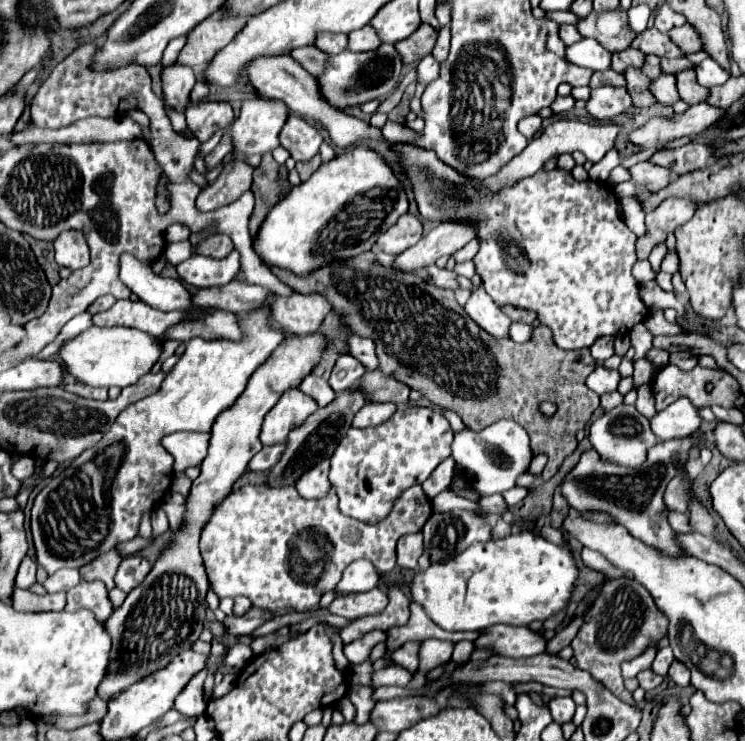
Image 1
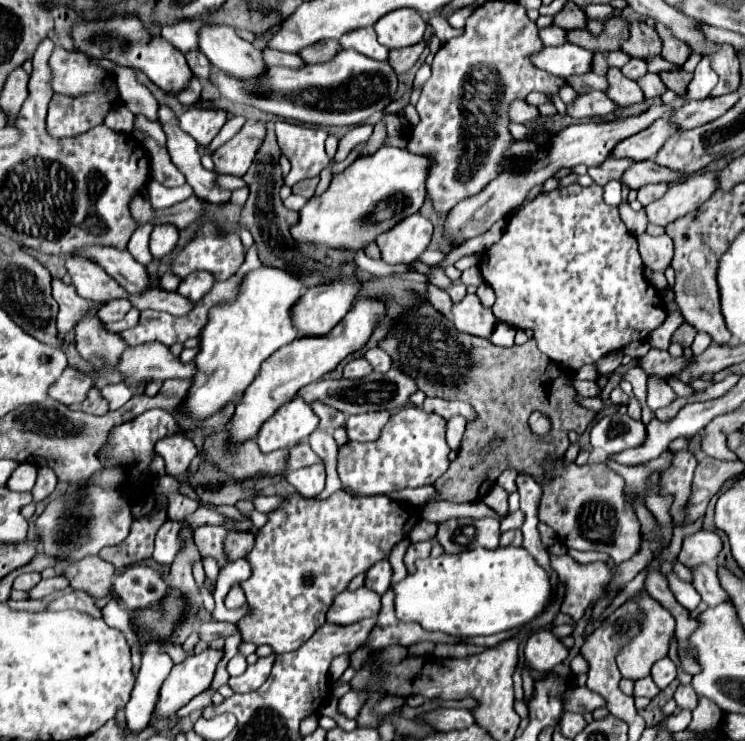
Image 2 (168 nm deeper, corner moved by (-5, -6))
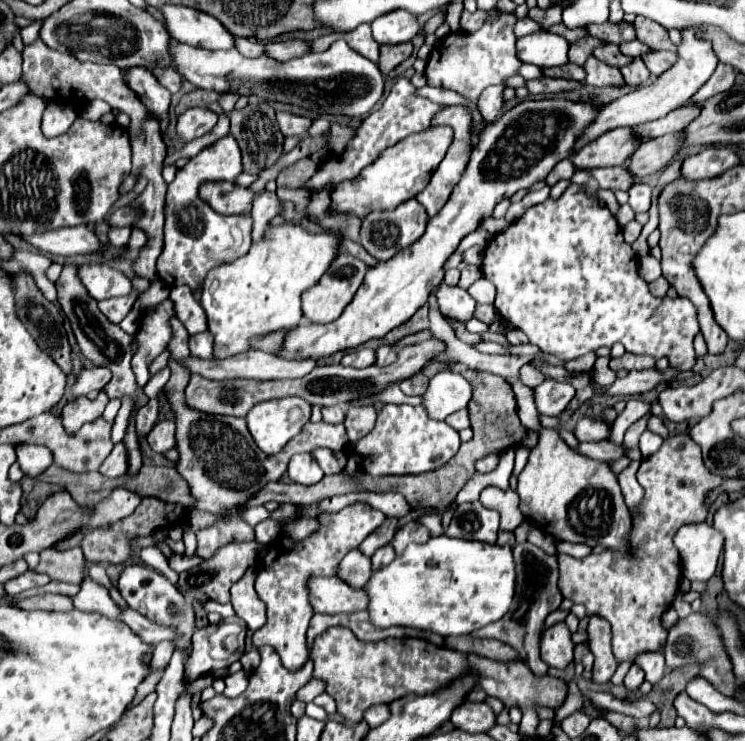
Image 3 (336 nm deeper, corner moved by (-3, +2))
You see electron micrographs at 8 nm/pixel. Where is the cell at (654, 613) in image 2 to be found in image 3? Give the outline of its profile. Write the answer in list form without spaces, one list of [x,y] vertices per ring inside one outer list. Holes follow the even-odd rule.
[[[676,434],[676,436],[670,436],[668,440],[664,440],[664,444],[660,446],[660,450],[658,450],[656,454],[652,454],[652,456],[648,456],[648,458],[642,460],[640,470],[638,470],[638,482],[640,482],[640,486],[644,488],[644,500],[642,500],[638,518],[634,518],[634,526],[632,526],[632,532],[630,532],[630,544],[632,544],[632,550],[634,550],[634,554],[636,554],[634,560],[626,560],[622,554],[618,554],[618,552],[614,552],[614,550],[604,550],[604,552],[600,552],[600,554],[590,554],[590,556],[582,558],[582,560],[572,558],[572,556],[566,556],[566,554],[558,554],[558,572],[560,572],[558,586],[560,586],[562,596],[568,598],[568,600],[572,600],[574,604],[584,604],[588,616],[594,616],[594,614],[596,614],[596,616],[606,618],[606,620],[612,624],[612,652],[614,652],[616,660],[618,660],[618,662],[630,662],[630,664],[634,662],[634,658],[638,658],[638,654],[642,654],[642,652],[658,652],[658,650],[662,650],[664,644],[666,644],[668,630],[662,626],[662,614],[672,606],[672,600],[674,600],[676,590],[678,590],[678,578],[680,578],[680,554],[672,550],[672,538],[674,538],[674,534],[678,532],[680,526],[690,524],[690,522],[702,522],[702,520],[706,520],[706,514],[708,514],[708,508],[706,508],[706,502],[704,502],[706,492],[712,490],[712,488],[716,488],[716,486],[720,486],[722,478],[720,478],[718,474],[710,474],[710,470],[706,470],[706,464],[702,462],[702,452],[698,450],[696,442],[694,442],[688,434]]]

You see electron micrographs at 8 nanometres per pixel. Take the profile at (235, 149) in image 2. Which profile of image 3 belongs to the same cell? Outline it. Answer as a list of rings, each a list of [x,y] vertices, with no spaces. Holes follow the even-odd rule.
[[[232,134],[220,138],[212,146],[206,146],[198,156],[194,156],[184,168],[178,170],[176,180],[168,184],[166,194],[166,224],[164,224],[164,246],[156,262],[160,280],[168,286],[188,284],[196,296],[198,286],[204,282],[206,274],[214,266],[222,266],[230,260],[244,256],[250,250],[250,230],[252,220],[246,216],[222,216],[214,212],[198,196],[198,186],[206,180],[228,180],[242,172],[242,156],[236,138]]]

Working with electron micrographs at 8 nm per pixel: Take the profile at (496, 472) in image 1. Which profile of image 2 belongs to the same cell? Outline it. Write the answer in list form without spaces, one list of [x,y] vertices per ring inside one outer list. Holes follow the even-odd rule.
[[[452,416],[448,420],[448,424],[446,424],[446,440],[448,440],[448,446],[452,450],[458,450],[460,448],[464,428],[466,428],[466,420],[462,416]]]

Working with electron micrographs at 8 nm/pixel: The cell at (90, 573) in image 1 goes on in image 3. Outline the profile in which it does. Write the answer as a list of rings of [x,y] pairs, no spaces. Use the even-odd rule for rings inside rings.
[[[46,548],[40,554],[40,564],[36,572],[44,572],[52,580],[62,580],[78,586],[86,578],[86,558],[80,548],[70,550]]]

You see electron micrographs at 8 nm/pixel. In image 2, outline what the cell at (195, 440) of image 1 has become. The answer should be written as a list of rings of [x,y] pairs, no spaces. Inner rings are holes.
[[[172,434],[156,442],[154,448],[166,462],[166,474],[178,476],[184,474],[190,466],[190,460],[198,456],[198,448],[192,444],[192,440],[184,438],[184,434]]]

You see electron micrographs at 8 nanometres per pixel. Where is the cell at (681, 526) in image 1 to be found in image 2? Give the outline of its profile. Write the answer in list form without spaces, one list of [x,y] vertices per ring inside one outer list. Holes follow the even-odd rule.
[[[700,530],[692,536],[686,536],[682,542],[682,550],[678,554],[678,562],[682,562],[686,568],[694,570],[702,564],[714,564],[718,554],[722,550],[722,540],[716,532]]]

